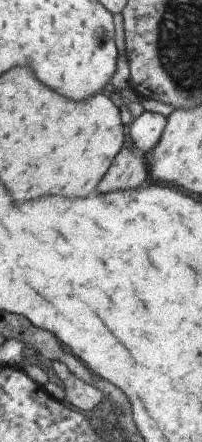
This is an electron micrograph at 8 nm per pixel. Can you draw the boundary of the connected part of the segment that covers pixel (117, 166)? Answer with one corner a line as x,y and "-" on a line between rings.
131,145
129,149
123,147
116,154
110,167
100,178
100,183
96,185
98,193
138,190
144,183
149,181
144,154
142,157
134,157
132,151
138,150

